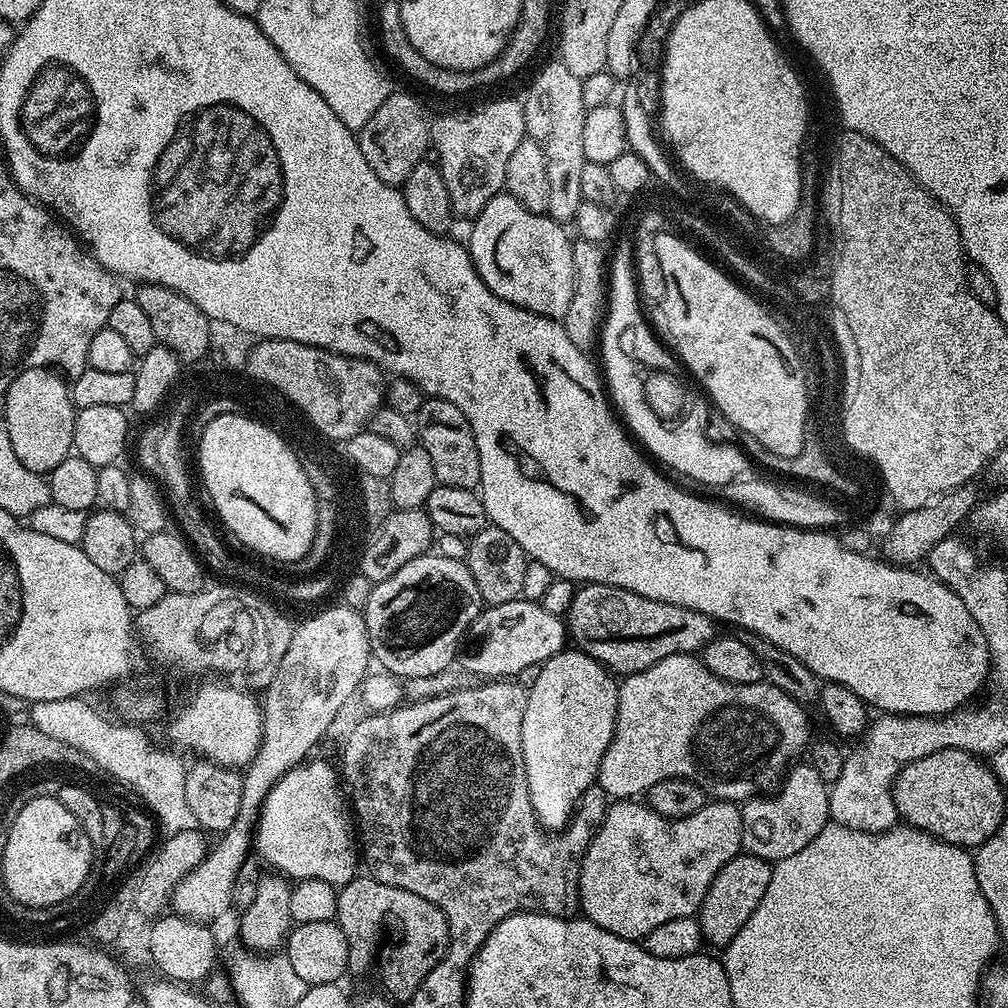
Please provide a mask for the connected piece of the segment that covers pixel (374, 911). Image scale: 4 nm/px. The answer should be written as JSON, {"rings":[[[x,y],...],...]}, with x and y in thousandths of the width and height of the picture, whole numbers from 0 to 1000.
{"rings":[[[357,867],[346,877],[334,884],[335,903],[333,916],[337,918],[339,927],[343,927],[345,936],[345,964],[361,964],[369,956],[373,948],[373,936],[377,933],[377,924],[390,917],[397,928],[397,934],[389,944],[385,956],[377,960],[377,968],[381,971],[380,983],[390,993],[403,994],[417,980],[417,976],[431,962],[434,954],[440,949],[444,941],[444,920],[442,911],[431,895],[423,895],[423,891],[415,891],[415,887],[407,887],[407,883],[399,883],[395,879],[383,879],[383,875],[370,873],[368,868]]]}

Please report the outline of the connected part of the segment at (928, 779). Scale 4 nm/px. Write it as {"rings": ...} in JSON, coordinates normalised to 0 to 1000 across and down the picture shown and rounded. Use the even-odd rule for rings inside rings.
{"rings":[[[931,744],[903,756],[885,778],[885,799],[900,820],[910,821],[939,837],[967,843],[998,812],[998,783],[973,751],[958,744]]]}

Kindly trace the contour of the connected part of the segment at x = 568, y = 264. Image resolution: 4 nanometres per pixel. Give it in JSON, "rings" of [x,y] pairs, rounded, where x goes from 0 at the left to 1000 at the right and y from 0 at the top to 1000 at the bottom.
{"rings":[[[497,192],[486,196],[482,204],[467,219],[468,231],[462,237],[462,245],[468,262],[474,268],[478,280],[494,296],[506,300],[515,306],[526,308],[535,313],[559,315],[562,308],[565,308],[565,296],[569,296],[569,256],[567,255],[568,235],[559,221],[549,218],[539,210],[527,210],[518,204],[518,200],[509,194]]]}

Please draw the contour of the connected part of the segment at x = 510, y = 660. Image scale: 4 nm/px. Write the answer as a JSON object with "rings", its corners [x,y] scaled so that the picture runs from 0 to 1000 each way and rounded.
{"rings":[[[517,593],[489,599],[481,602],[464,623],[458,639],[459,666],[469,667],[472,673],[512,673],[518,665],[522,665],[522,661],[537,660],[550,649],[561,646],[561,643],[561,616],[546,609],[539,598]]]}

